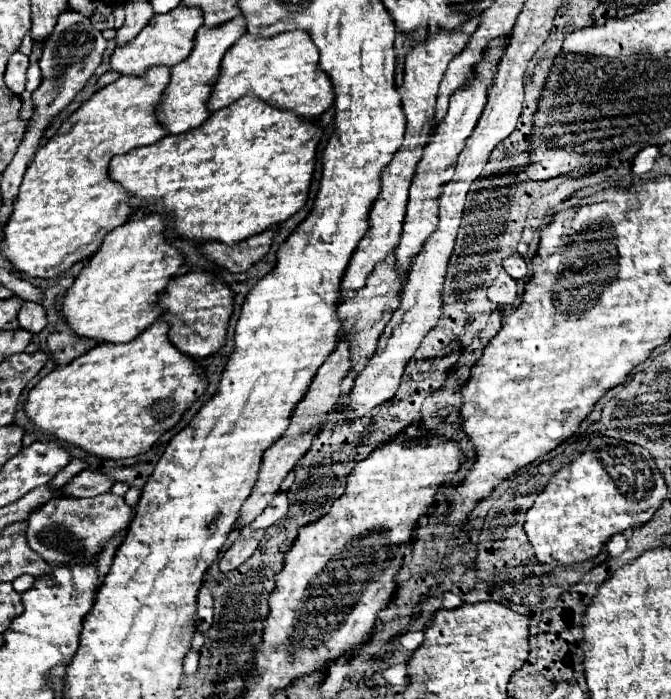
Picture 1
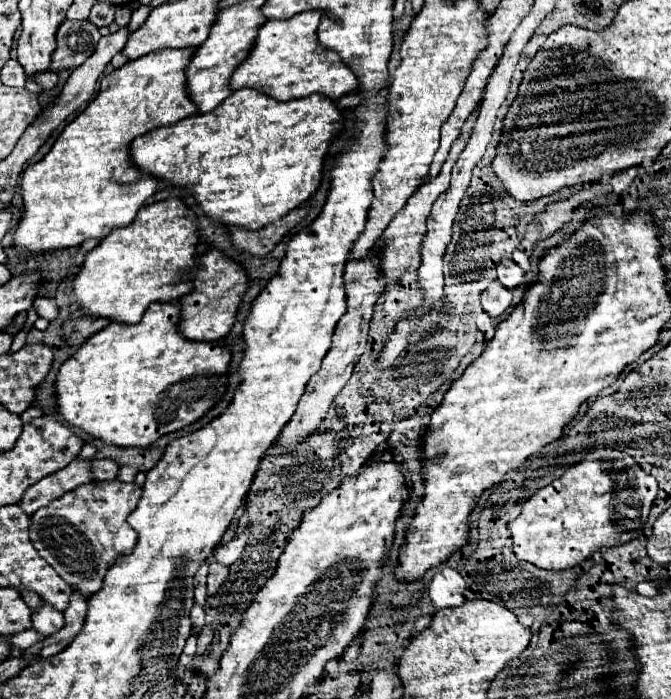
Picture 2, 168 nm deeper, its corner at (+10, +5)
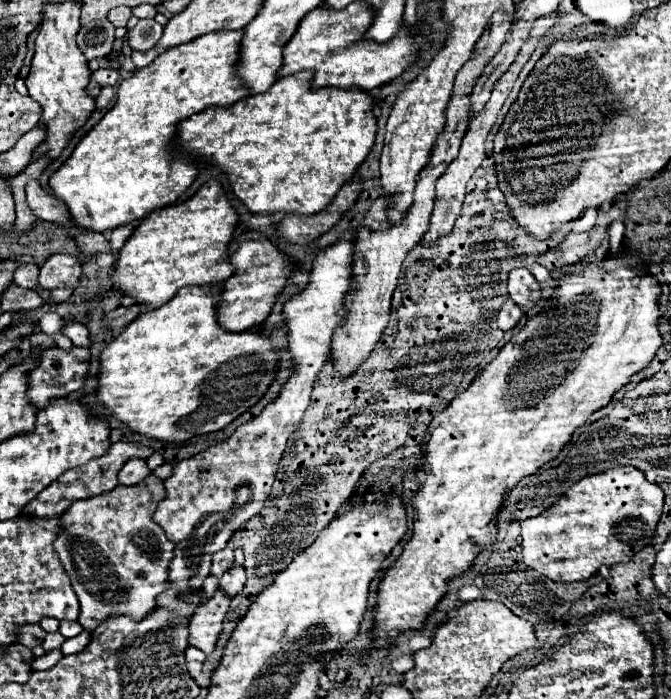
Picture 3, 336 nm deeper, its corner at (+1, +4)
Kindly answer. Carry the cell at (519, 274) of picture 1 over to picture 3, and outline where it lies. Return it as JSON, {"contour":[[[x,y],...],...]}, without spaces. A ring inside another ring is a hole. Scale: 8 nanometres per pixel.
{"contour":[[[515,268],[509,274],[509,298],[521,308],[533,308],[541,300],[541,286],[527,268]]]}

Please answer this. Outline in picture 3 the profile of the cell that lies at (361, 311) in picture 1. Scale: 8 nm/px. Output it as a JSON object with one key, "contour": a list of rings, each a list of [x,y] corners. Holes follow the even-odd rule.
{"contour":[[[553,12],[551,16],[539,18],[539,20],[535,22],[535,28],[531,30],[529,40],[523,44],[519,56],[517,56],[515,62],[509,66],[509,70],[497,80],[497,84],[495,84],[495,88],[493,88],[493,92],[491,92],[489,102],[487,102],[485,108],[471,120],[471,124],[469,124],[469,128],[467,128],[467,134],[463,136],[463,144],[461,144],[459,156],[449,164],[449,168],[445,170],[445,174],[437,180],[437,198],[435,198],[435,210],[433,210],[433,216],[431,216],[431,228],[429,228],[429,232],[425,234],[425,238],[421,240],[425,246],[437,244],[437,240],[439,240],[441,236],[445,236],[445,234],[451,232],[451,228],[453,228],[453,224],[455,224],[455,220],[457,220],[457,216],[459,216],[459,212],[461,212],[461,204],[463,204],[463,198],[465,198],[465,186],[467,186],[467,182],[471,180],[473,172],[481,166],[481,162],[483,162],[483,158],[485,158],[485,138],[487,138],[489,130],[493,128],[493,124],[495,124],[495,120],[497,120],[497,114],[499,114],[499,110],[501,110],[505,98],[511,94],[511,88],[513,88],[513,84],[515,84],[515,80],[517,80],[521,68],[529,62],[531,54],[535,52],[537,42],[539,42],[539,40],[543,38],[543,34],[547,32],[547,28],[549,28],[549,26],[547,26],[547,24],[549,24],[547,20],[549,20],[551,26],[553,26],[553,24],[555,24],[555,12]]]}

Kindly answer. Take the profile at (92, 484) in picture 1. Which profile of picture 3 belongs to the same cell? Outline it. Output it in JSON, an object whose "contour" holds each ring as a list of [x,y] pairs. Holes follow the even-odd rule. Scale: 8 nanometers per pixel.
{"contour":[[[131,458],[119,472],[119,484],[123,486],[133,486],[139,484],[141,480],[145,480],[145,476],[149,476],[151,470],[147,468],[147,462],[143,458]]]}

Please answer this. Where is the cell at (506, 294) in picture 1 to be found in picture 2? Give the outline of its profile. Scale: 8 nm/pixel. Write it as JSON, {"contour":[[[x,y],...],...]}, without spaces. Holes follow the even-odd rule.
{"contour":[[[494,279],[490,281],[488,289],[482,293],[482,307],[490,317],[498,317],[502,315],[512,303],[512,291],[508,291],[506,287],[500,287],[500,281]]]}

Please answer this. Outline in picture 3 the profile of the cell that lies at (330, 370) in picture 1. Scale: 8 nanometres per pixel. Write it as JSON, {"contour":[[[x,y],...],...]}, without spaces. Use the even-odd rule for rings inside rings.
{"contour":[[[495,12],[491,16],[491,22],[481,36],[481,40],[473,48],[473,60],[457,72],[455,78],[455,88],[453,88],[453,100],[449,100],[449,108],[445,110],[445,128],[437,136],[431,160],[427,166],[421,170],[417,176],[417,186],[415,186],[415,200],[401,218],[399,224],[389,224],[387,210],[393,200],[385,200],[385,196],[379,196],[371,208],[365,214],[363,226],[357,232],[357,260],[353,262],[353,288],[349,290],[349,296],[345,296],[345,310],[349,316],[345,316],[345,324],[337,328],[333,334],[333,358],[335,358],[335,370],[343,376],[349,376],[365,358],[369,358],[371,350],[375,348],[379,336],[383,334],[387,322],[389,322],[389,312],[391,312],[391,298],[393,290],[397,286],[397,278],[401,272],[401,264],[405,254],[425,236],[425,228],[429,228],[429,216],[433,212],[433,200],[435,200],[435,182],[443,176],[445,168],[453,158],[457,158],[461,140],[467,132],[469,124],[469,96],[473,92],[473,84],[479,80],[483,68],[489,64],[489,60],[497,54],[501,44],[505,42],[505,34],[509,32],[509,26],[513,22],[515,14],[507,12]]]}

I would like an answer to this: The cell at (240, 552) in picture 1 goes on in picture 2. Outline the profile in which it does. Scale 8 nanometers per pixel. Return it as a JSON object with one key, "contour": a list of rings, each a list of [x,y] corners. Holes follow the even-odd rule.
{"contour":[[[210,561],[210,573],[208,573],[208,595],[214,595],[220,585],[226,581],[228,577],[228,567],[224,567],[222,563],[212,563]]]}

